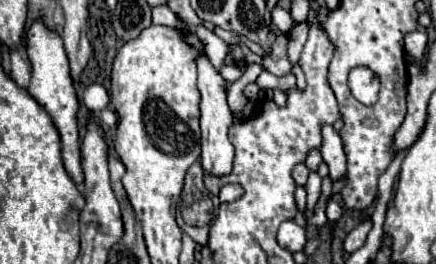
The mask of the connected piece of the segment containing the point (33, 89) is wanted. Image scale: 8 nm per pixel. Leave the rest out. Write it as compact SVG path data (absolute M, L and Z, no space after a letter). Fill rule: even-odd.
M34 22L28 30L28 44L26 52L32 64L32 80L30 80L30 94L32 98L48 112L52 118L60 142L62 142L62 160L66 170L72 174L74 182L82 184L82 168L80 168L80 150L78 150L78 122L76 122L76 112L78 112L78 98L76 90L72 86L72 76L68 68L68 58L64 52L62 38L56 32L48 32L44 24Z

